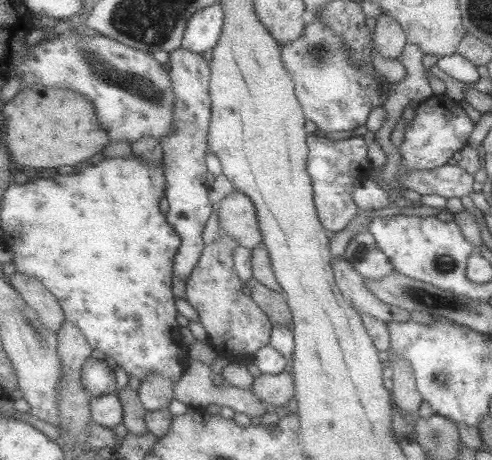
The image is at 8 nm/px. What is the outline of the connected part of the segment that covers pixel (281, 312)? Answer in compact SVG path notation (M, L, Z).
M255 277L244 281L251 291L251 298L263 309L273 325L287 326L292 321L292 312L287 304L286 295L261 284Z

